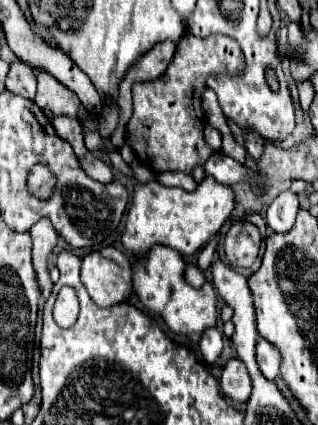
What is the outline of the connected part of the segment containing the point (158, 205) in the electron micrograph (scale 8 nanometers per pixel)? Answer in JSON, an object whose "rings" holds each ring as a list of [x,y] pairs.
{"rings":[[[204,177],[200,187],[192,193],[180,187],[164,187],[158,181],[150,181],[146,185],[136,183],[134,201],[128,211],[126,229],[122,233],[122,245],[132,251],[134,257],[146,255],[152,245],[166,245],[180,251],[182,255],[192,255],[200,251],[212,235],[218,233],[222,223],[230,217],[232,207],[232,189],[210,177]]]}

